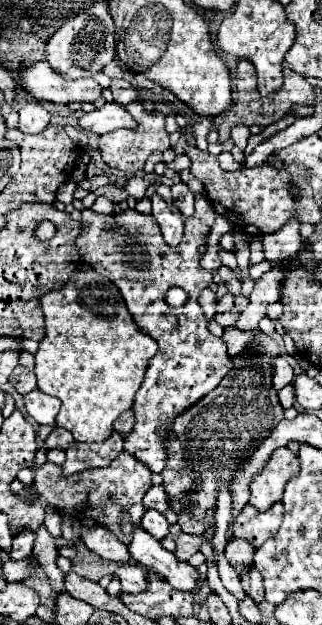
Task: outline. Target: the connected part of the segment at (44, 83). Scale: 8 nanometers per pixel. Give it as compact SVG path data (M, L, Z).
M44 60L22 68L18 76L18 86L24 92L28 92L34 100L54 104L94 102L96 98L100 98L102 92L92 78L66 80L60 74L56 74Z

